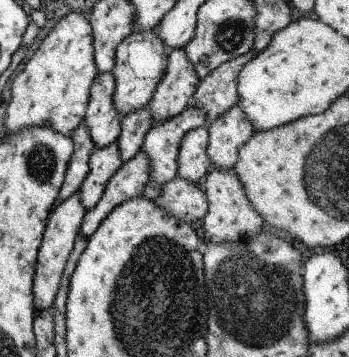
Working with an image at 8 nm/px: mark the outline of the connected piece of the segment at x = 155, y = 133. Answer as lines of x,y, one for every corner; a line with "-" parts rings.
189,104
179,115
166,119
147,131
141,150
149,158
150,176
163,185
177,173
177,154
182,137
189,131
207,126
202,109

